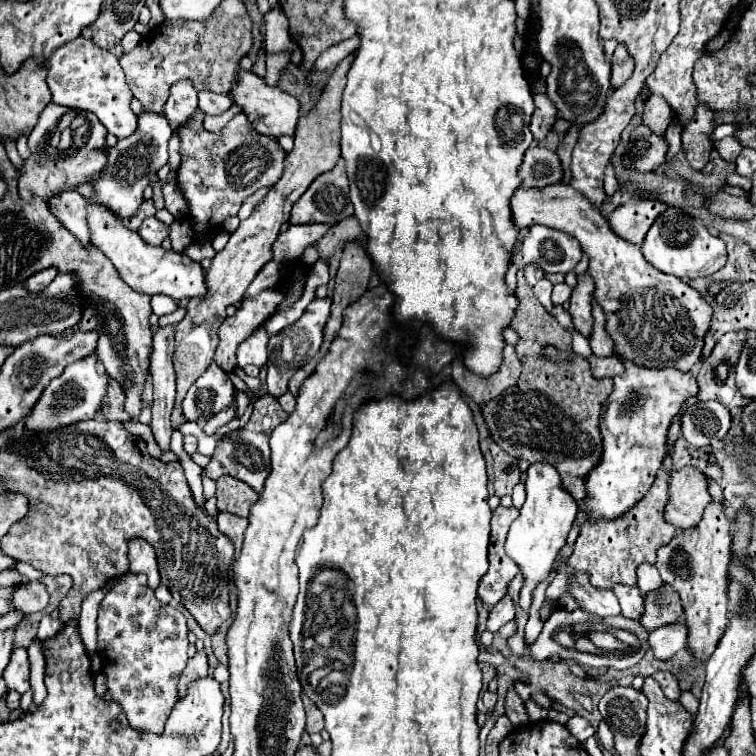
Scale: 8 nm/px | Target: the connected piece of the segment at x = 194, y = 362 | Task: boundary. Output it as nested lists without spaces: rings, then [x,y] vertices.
[[[353,55],[345,57],[333,77],[329,79],[321,99],[317,101],[315,109],[307,115],[301,117],[297,123],[295,131],[295,147],[291,153],[285,157],[285,169],[283,177],[271,187],[269,195],[265,201],[251,213],[249,219],[241,221],[237,231],[231,235],[229,243],[225,245],[223,251],[219,251],[213,257],[211,267],[207,269],[207,285],[211,285],[211,293],[207,293],[207,301],[189,301],[187,305],[187,315],[181,323],[175,325],[175,355],[173,355],[173,365],[177,373],[177,401],[175,401],[175,417],[171,417],[175,429],[179,423],[185,421],[181,413],[181,401],[187,393],[187,389],[205,373],[205,369],[213,361],[213,353],[217,349],[217,329],[225,321],[225,307],[239,303],[245,295],[245,289],[249,283],[255,279],[259,269],[271,261],[271,245],[275,237],[279,235],[279,229],[285,221],[289,221],[291,207],[295,201],[307,191],[309,183],[319,177],[325,171],[331,171],[339,157],[341,157],[341,95],[347,83],[347,71],[353,61]]]

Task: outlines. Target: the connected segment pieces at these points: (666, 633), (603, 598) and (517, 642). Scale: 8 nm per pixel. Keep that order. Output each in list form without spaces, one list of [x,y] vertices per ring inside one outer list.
[[[673,623],[651,631],[649,647],[653,649],[655,659],[661,659],[661,661],[671,659],[677,651],[687,647],[687,627],[683,623]]]
[[[567,561],[559,565],[555,579],[547,587],[547,601],[557,601],[563,595],[571,595],[579,607],[587,613],[595,613],[599,617],[619,615],[619,601],[609,589],[597,589],[589,583],[589,575],[585,571],[573,569]]]
[[[517,623],[515,635],[511,635],[511,637],[507,639],[507,645],[509,645],[509,649],[511,649],[515,655],[521,655],[523,649],[525,649],[525,643],[523,643],[523,629],[525,629],[525,623]]]

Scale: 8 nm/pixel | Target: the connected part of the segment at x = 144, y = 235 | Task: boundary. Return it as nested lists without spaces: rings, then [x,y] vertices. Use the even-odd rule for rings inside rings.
[[[147,217],[141,227],[137,229],[137,233],[141,235],[141,239],[147,243],[147,245],[161,245],[163,239],[169,235],[169,227],[163,225],[161,221],[157,221],[155,217]]]

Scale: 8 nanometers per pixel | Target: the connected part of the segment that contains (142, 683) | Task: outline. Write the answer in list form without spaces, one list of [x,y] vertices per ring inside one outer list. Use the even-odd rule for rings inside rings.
[[[127,571],[113,579],[111,589],[99,603],[97,655],[103,659],[107,695],[121,705],[131,729],[163,733],[163,725],[179,699],[177,683],[189,659],[187,635],[183,613],[161,603],[147,587],[147,577]]]

